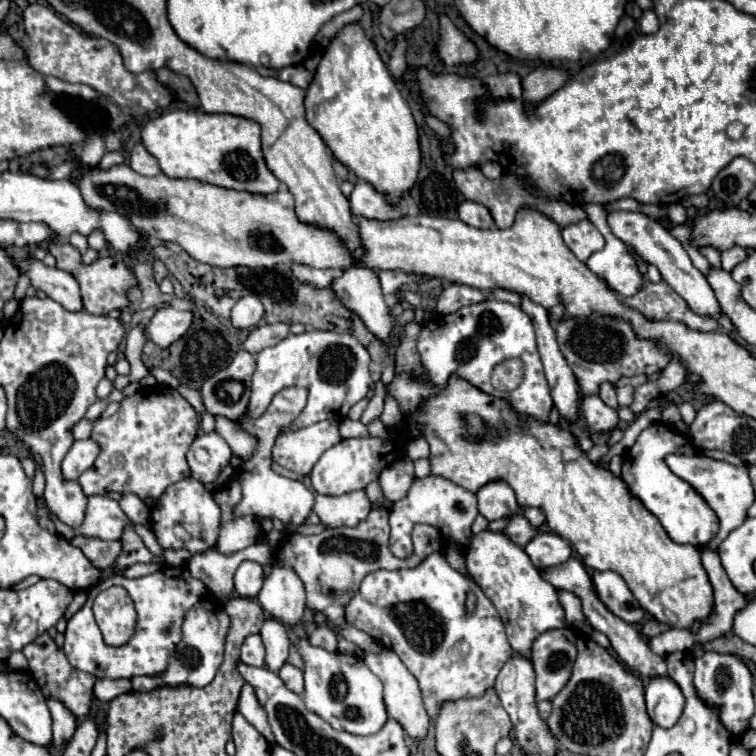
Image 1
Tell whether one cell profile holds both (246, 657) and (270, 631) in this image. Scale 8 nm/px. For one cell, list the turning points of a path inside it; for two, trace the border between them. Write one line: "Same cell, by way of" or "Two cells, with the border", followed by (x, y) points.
Two cells, with the border (259, 633), (262, 638), (262, 643), (265, 645), (266, 648), (266, 667)

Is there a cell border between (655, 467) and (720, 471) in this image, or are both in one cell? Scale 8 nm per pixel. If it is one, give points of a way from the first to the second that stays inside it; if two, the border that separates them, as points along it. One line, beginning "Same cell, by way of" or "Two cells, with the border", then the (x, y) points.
Two cells, with the border (697, 451), (693, 455), (672, 453), (665, 456), (664, 461), (673, 474), (689, 482), (705, 498), (705, 502), (715, 511), (720, 526)

